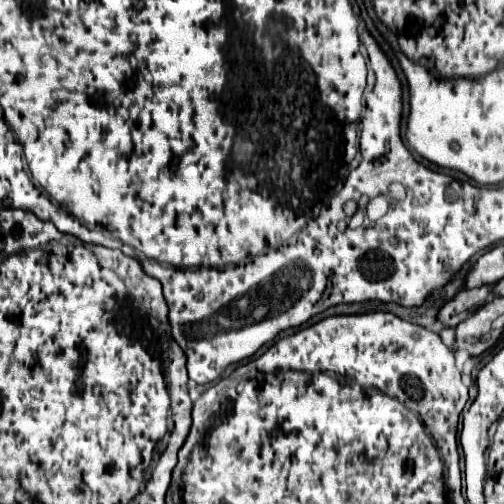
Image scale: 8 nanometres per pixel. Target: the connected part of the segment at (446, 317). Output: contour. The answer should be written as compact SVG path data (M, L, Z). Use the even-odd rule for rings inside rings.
M482 285L482 287L476 287L476 289L464 289L452 301L448 301L440 309L438 319L446 327L456 327L464 319L468 319L476 309L480 309L482 305L486 305L492 297L494 297L492 285Z

